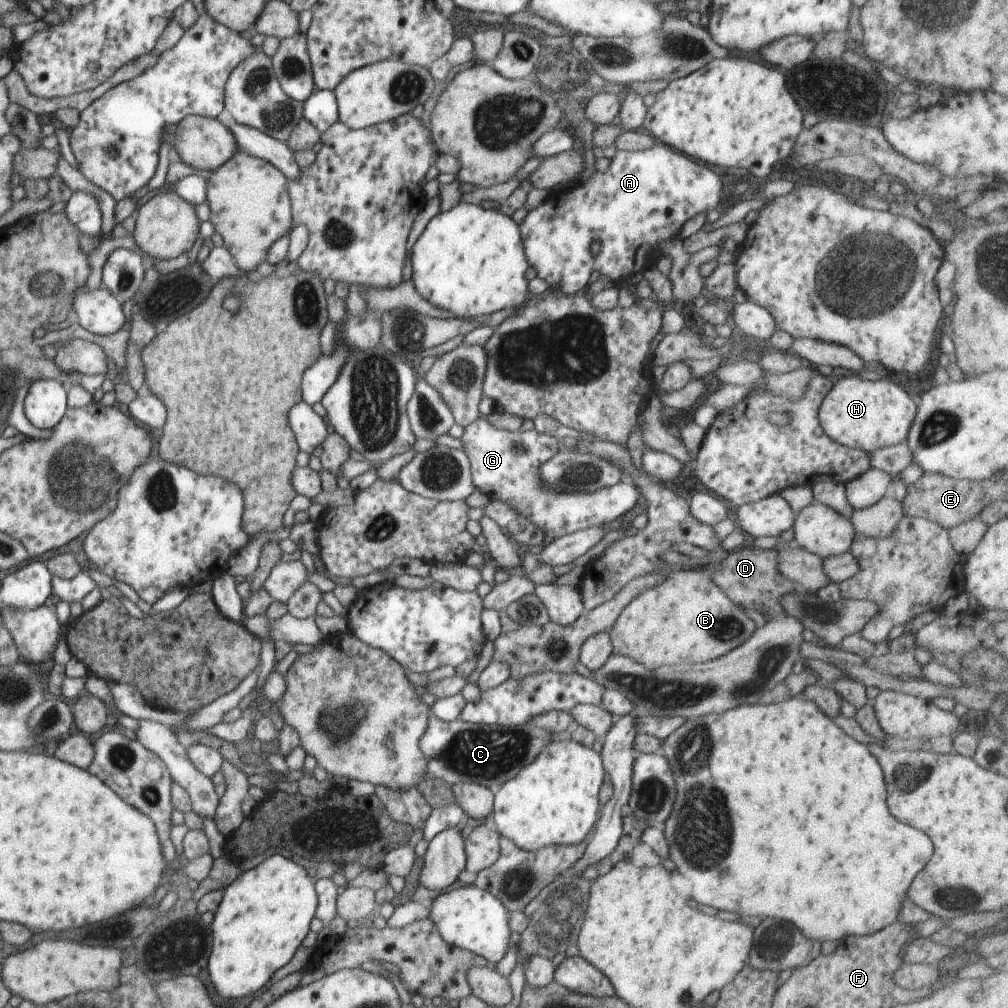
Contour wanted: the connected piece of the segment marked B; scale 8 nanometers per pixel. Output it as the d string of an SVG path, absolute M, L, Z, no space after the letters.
M685 567L681 571L670 572L670 576L663 583L644 590L631 600L608 633L613 646L612 653L630 657L647 669L656 670L660 667L676 665L680 661L688 661L692 664L714 661L745 643L754 634L756 628L744 608L734 604L723 590L712 582L711 577Z

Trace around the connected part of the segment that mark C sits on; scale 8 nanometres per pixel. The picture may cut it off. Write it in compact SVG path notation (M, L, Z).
M431 712L427 718L427 727L424 734L419 738L420 750L424 753L426 759L424 780L438 778L451 787L461 782L473 782L489 787L502 786L508 779L514 778L520 770L528 763L531 763L536 755L550 742L554 735L550 732L537 728L532 722L526 726L503 727L503 726L478 726L463 721L458 718L453 721L440 720Z

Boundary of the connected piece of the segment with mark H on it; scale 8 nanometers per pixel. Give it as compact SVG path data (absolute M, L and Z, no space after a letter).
M842 376L834 380L832 388L819 408L819 421L824 432L838 444L874 453L907 440L917 413L916 404L900 387L898 381L886 378L872 382L856 376Z

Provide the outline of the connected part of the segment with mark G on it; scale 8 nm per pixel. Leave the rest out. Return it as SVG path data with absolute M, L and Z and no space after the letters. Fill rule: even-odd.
M478 416L465 426L462 451L471 466L471 477L475 488L492 501L502 501L526 517L535 527L545 534L545 543L552 542L564 535L584 530L592 526L608 525L611 521L619 524L638 509L638 492L633 484L620 481L595 491L559 491L545 485L540 467L556 456L563 448L554 435L538 432L536 429L508 431L493 425L493 419ZM514 445L526 448L524 454L517 455Z

